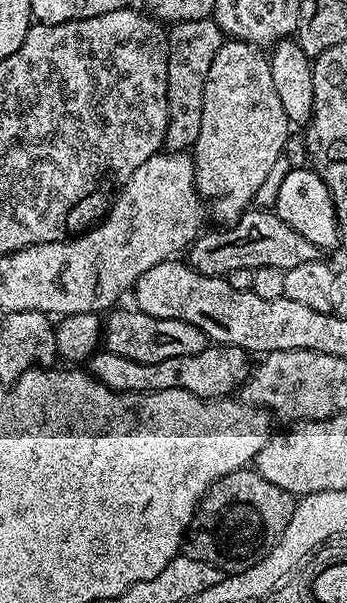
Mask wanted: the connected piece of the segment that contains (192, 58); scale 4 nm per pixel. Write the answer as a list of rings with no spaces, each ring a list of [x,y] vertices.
[[[214,17],[174,23],[167,36],[167,127],[163,145],[171,152],[187,152],[201,132],[201,108],[205,100],[205,80],[213,64],[213,56],[223,46],[225,36]]]

